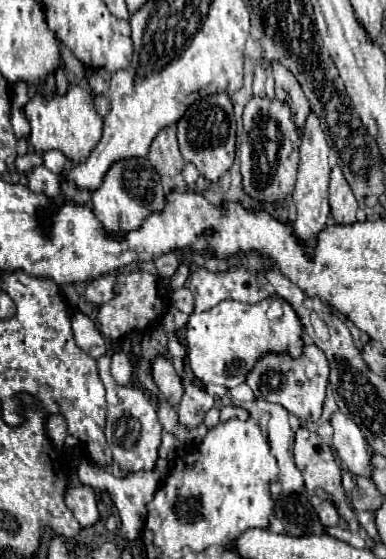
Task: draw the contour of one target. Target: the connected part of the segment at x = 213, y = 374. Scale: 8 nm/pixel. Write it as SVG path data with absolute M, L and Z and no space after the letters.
M224 300L218 306L192 314L186 326L186 344L188 344L188 362L198 380L204 384L220 384L234 388L246 380L250 368L258 362L258 356L266 352L286 352L290 356L300 356L304 348L302 340L302 322L294 308L286 302L284 316L276 322L266 318L270 300L258 304L242 304L236 300Z

